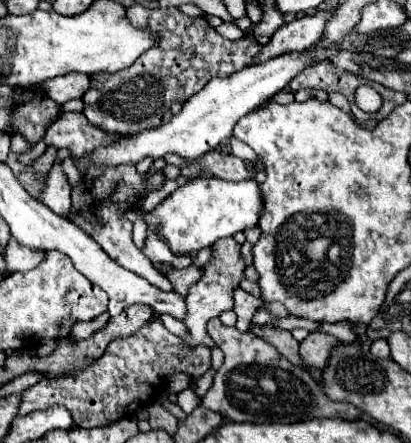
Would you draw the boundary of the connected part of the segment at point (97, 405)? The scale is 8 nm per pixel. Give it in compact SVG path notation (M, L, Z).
M152 317L140 331L136 331L134 335L120 339L120 341L112 341L106 349L106 353L96 359L94 363L90 363L86 369L74 371L72 375L62 375L56 379L42 379L40 383L36 383L34 387L26 389L22 395L22 403L20 403L20 415L32 413L32 411L44 411L50 405L64 405L74 423L78 427L106 427L110 423L116 423L122 417L132 417L136 415L136 411L148 407L152 401L156 401L162 391L166 389L166 381L176 375L176 373L184 373L190 379L198 379L202 377L206 371L210 369L210 349L206 345L194 345L188 347L180 337L172 335L160 321L160 317Z

